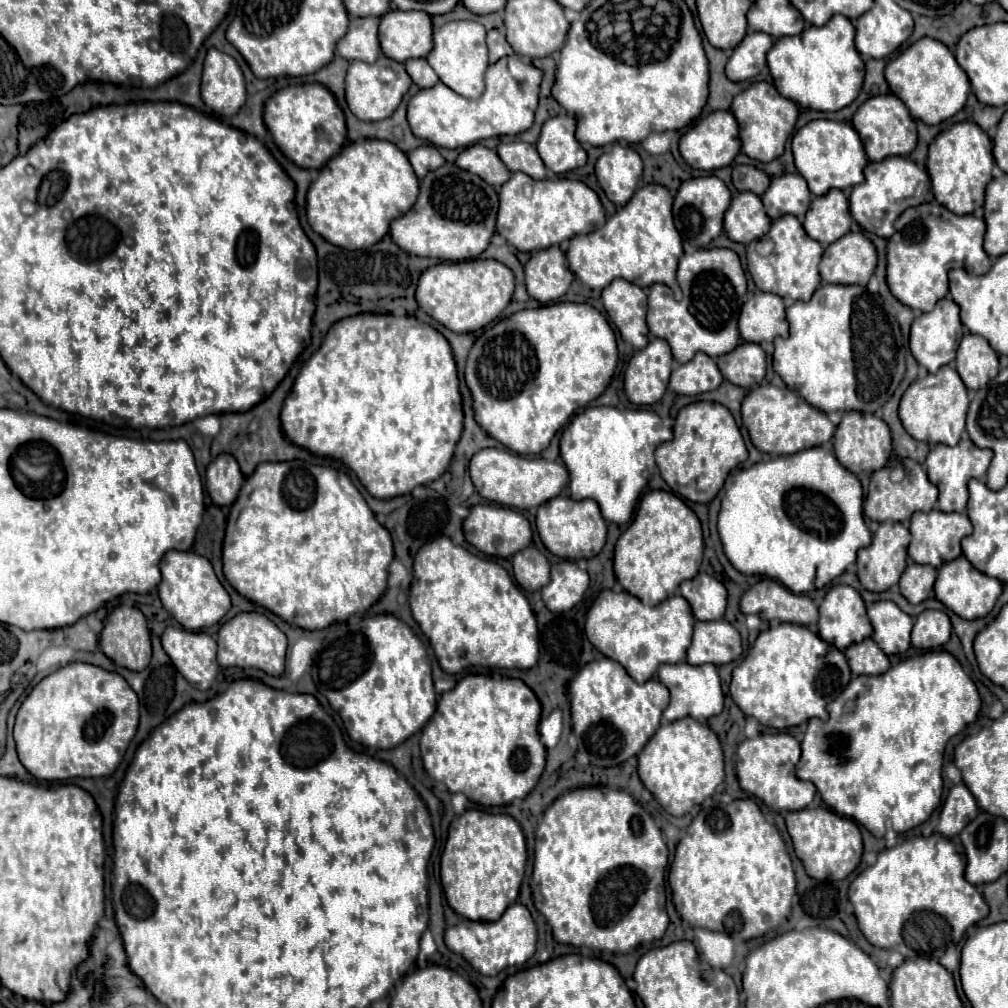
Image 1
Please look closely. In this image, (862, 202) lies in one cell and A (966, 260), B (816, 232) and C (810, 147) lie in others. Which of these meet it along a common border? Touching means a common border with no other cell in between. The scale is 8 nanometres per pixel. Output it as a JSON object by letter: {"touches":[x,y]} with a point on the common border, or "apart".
{"A":{"touches":[900,214]},"B":{"touches":[848,206]},"C":{"touches":[863,176]}}

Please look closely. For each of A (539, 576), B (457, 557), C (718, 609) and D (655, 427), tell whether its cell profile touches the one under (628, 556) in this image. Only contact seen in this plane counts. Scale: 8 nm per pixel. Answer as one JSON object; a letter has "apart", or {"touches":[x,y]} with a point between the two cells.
{"A":"apart","B":"apart","C":{"touches":[685,579]},"D":{"touches":[637,505]}}

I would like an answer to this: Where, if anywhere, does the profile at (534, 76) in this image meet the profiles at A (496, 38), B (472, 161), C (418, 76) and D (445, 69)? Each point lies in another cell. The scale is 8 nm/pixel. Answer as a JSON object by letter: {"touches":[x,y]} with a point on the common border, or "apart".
{"A":{"touches":[501,57]},"B":{"touches":[468,146]},"C":{"touches":[430,86]},"D":{"touches":[466,96]}}

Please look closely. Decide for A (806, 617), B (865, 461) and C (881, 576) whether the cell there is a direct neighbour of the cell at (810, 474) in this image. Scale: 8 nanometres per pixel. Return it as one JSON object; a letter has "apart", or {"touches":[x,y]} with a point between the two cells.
{"A":{"touches":[785,586]},"B":{"touches":[841,464]},"C":{"touches":[862,548]}}

